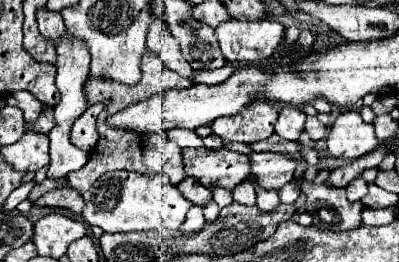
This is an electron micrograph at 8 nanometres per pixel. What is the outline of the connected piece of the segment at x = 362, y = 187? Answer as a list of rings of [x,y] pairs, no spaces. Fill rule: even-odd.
[[[356,177],[356,179],[346,187],[346,195],[348,195],[348,201],[350,201],[350,203],[360,201],[366,193],[368,193],[368,185],[366,185],[366,181],[364,181],[362,177]]]

